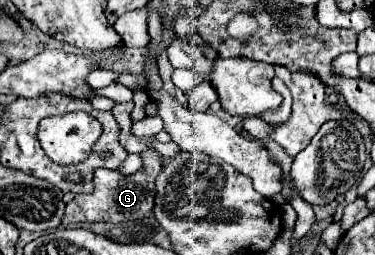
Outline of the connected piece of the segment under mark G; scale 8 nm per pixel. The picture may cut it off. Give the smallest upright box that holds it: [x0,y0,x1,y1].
[63,150,163,226]

